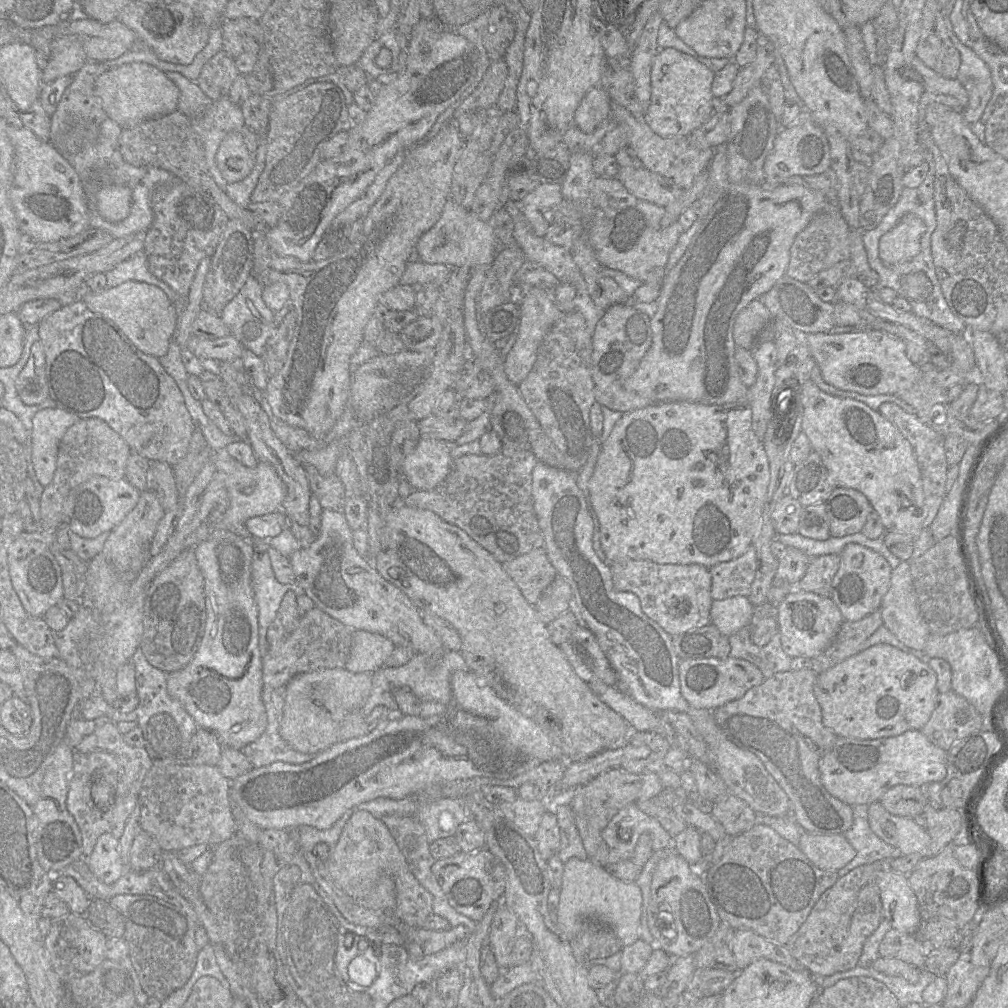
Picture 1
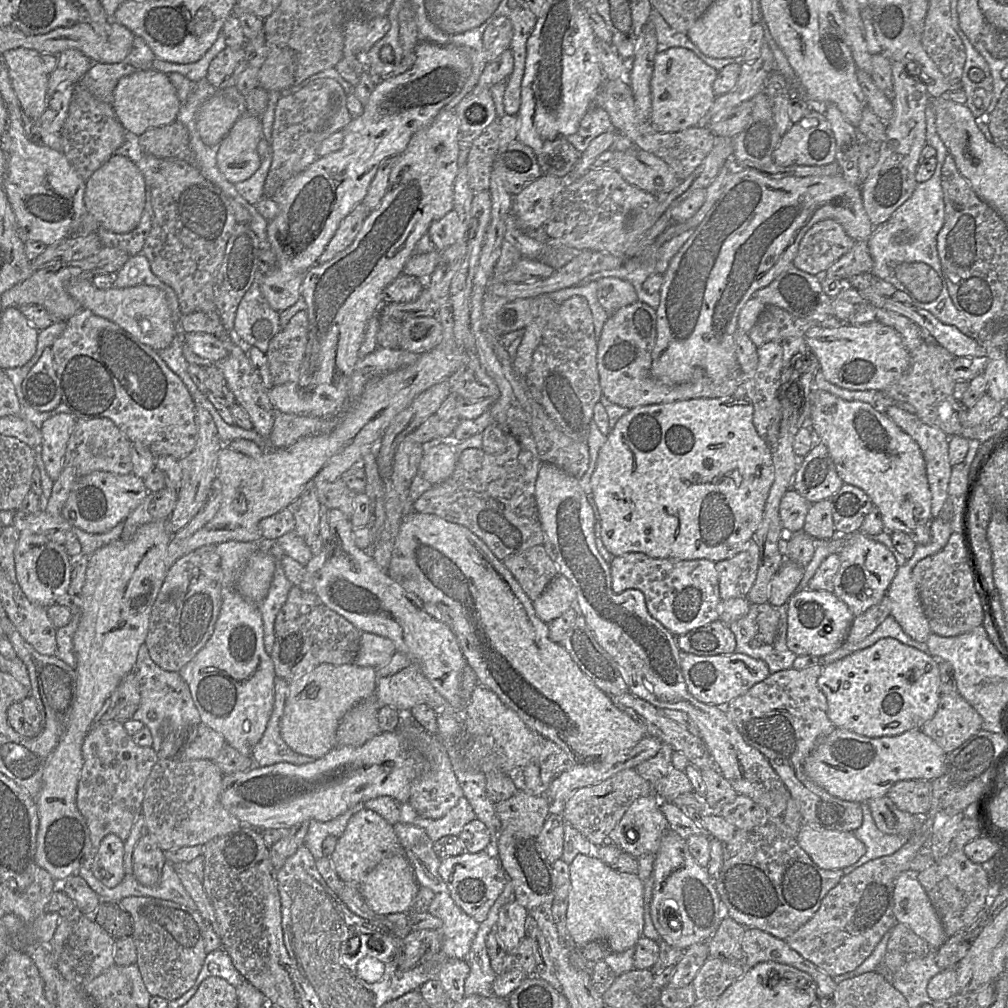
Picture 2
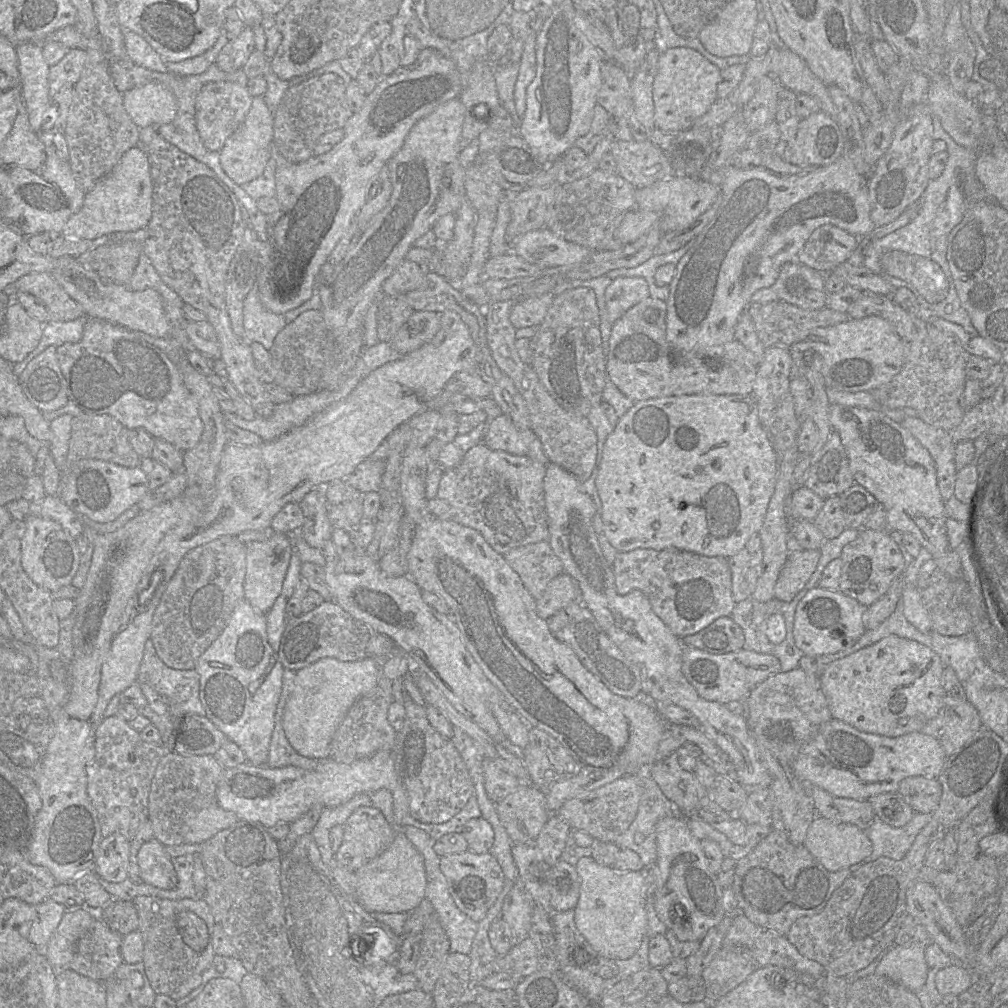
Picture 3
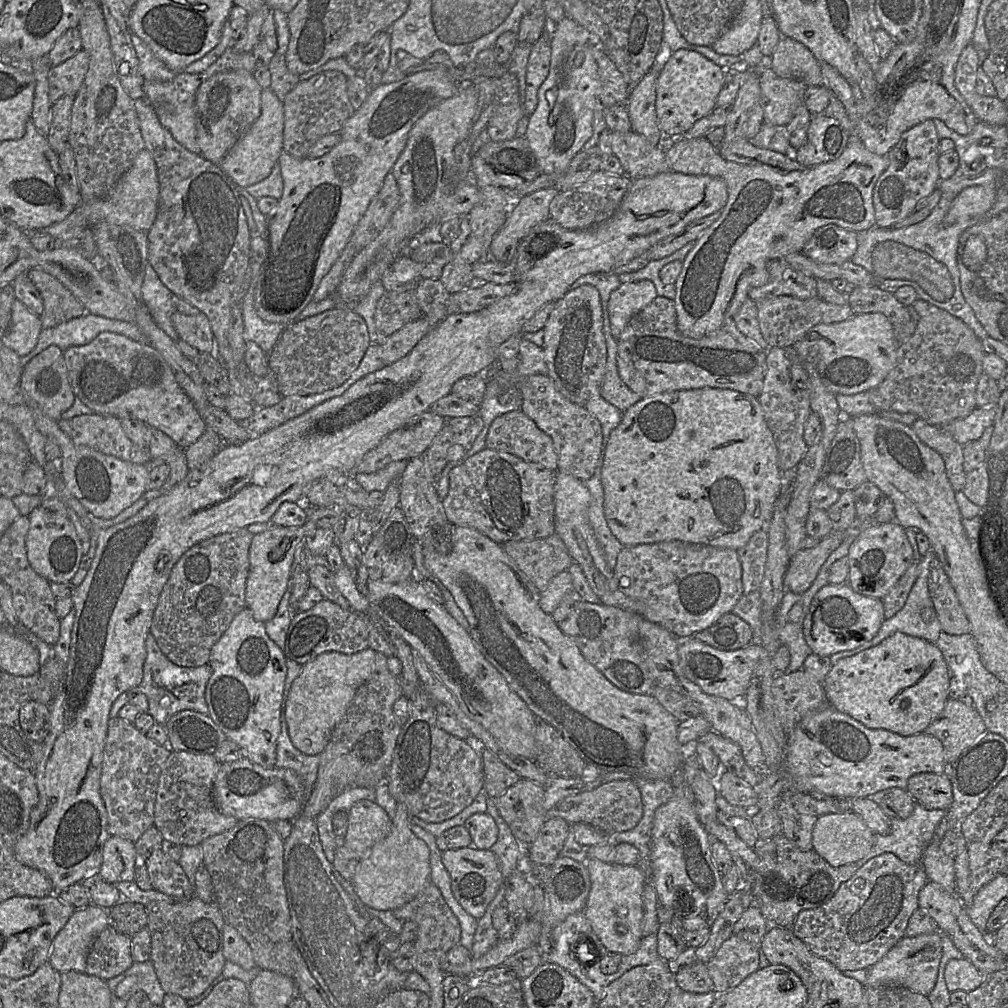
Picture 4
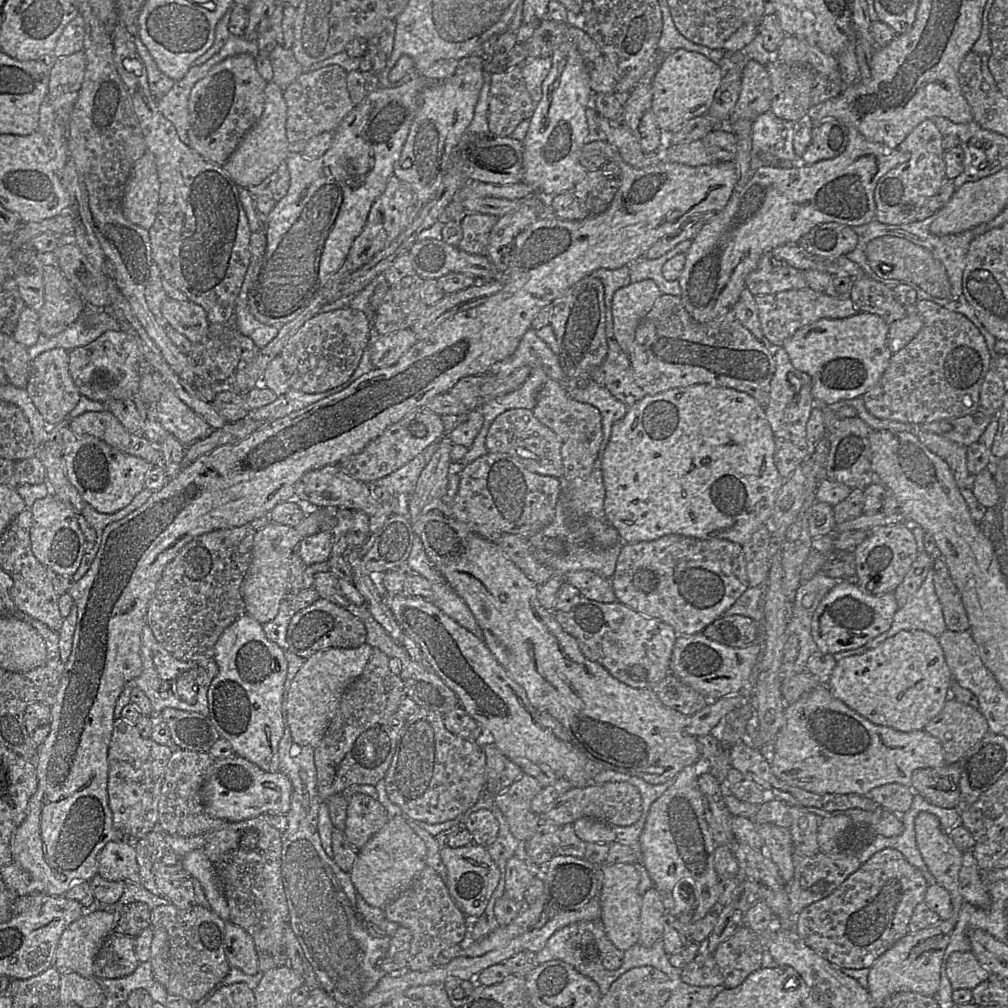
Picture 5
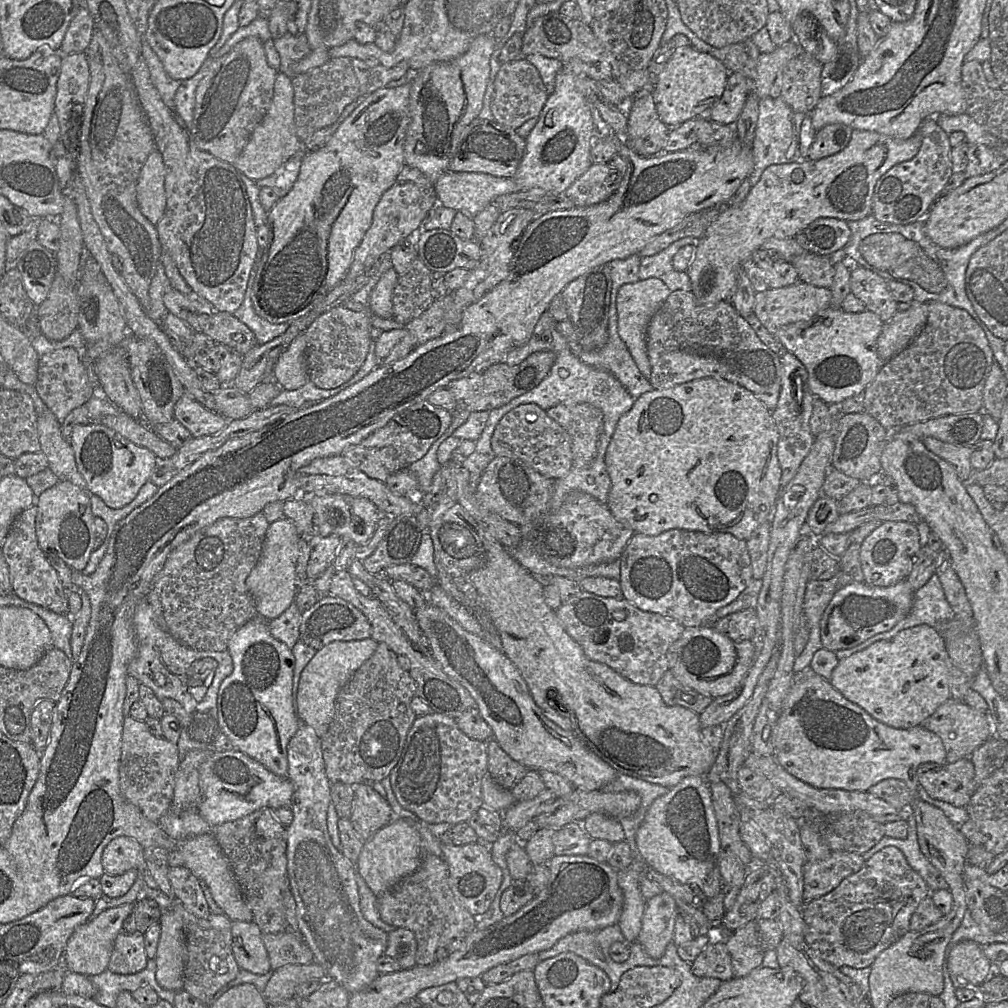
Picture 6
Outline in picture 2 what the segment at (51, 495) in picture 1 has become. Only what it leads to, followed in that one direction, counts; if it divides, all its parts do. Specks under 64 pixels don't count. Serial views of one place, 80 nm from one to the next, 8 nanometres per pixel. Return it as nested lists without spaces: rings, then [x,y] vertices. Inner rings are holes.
[[[106,417],[77,419],[67,443],[60,474],[54,481],[44,510],[53,515],[61,514],[73,484],[82,476],[94,471],[126,475],[132,472],[132,467],[131,442],[112,420]]]

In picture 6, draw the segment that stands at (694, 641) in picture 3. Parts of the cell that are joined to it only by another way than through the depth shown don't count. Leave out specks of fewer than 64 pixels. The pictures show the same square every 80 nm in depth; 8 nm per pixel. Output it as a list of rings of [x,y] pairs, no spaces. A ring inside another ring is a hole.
[[[755,608],[745,609],[721,618],[711,626],[720,634],[727,636],[734,642],[751,640],[757,625]]]

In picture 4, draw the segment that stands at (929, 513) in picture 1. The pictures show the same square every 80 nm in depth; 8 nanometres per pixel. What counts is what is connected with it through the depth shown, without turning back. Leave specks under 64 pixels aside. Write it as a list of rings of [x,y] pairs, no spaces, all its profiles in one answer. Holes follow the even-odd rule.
[[[917,419],[910,427],[924,445],[941,456],[953,490],[961,491],[966,481],[966,473],[963,470],[963,446],[940,427],[932,426],[922,419]]]

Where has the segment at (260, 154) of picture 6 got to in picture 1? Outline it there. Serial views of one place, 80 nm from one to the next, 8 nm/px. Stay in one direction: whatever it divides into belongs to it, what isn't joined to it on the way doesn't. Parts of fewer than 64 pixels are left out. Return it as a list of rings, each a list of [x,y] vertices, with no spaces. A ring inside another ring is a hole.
[[[240,131],[228,133],[221,141],[215,162],[228,184],[242,181],[254,167],[254,158],[248,151]]]

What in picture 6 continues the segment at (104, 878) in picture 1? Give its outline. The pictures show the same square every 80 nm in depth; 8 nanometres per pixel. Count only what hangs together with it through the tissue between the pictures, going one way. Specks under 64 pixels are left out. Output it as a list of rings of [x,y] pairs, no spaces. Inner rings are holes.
[[[121,836],[113,839],[102,853],[101,862],[104,873],[117,876],[136,869],[138,876],[142,877],[146,869],[143,849],[144,847],[131,837]]]

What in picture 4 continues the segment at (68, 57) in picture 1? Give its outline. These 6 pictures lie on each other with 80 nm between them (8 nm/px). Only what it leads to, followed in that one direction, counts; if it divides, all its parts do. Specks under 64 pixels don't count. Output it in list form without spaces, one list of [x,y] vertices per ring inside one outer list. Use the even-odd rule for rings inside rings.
[[[82,49],[64,62],[51,66],[48,76],[48,96],[51,105],[63,96],[75,97],[87,69],[88,55]]]

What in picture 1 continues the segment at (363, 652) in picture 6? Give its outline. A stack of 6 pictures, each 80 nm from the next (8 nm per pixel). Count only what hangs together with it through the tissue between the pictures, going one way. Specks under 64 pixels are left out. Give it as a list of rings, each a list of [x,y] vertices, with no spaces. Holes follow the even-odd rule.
[[[320,669],[295,675],[286,686],[280,735],[293,749],[319,754],[338,741],[343,719],[359,710],[371,693],[372,673],[352,673],[347,669]]]

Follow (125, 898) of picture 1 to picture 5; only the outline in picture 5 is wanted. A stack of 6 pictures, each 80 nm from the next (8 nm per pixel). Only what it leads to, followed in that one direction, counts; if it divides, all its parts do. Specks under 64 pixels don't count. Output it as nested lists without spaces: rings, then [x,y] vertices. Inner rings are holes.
[[[173,904],[152,908],[150,928],[164,928],[168,934],[169,980],[165,985],[168,994],[179,995],[194,1003],[203,998],[227,976],[231,965],[226,956],[226,922],[210,908],[204,908],[199,904],[188,909],[181,909]]]

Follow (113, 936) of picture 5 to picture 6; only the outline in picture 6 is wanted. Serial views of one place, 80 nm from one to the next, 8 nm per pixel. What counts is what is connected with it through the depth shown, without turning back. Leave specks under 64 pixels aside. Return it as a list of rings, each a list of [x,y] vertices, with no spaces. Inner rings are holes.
[[[121,932],[114,941],[107,970],[116,974],[134,974],[142,971],[147,961],[144,936]]]

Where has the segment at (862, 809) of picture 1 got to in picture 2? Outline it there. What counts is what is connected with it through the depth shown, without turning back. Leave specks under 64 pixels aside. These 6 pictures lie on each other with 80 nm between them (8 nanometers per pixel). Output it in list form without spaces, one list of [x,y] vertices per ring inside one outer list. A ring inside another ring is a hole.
[[[863,803],[862,824],[853,833],[855,837],[865,845],[866,852],[856,863],[842,870],[844,875],[851,873],[870,860],[892,855],[910,838],[910,836],[886,834],[881,832],[875,825],[870,809],[866,803]]]

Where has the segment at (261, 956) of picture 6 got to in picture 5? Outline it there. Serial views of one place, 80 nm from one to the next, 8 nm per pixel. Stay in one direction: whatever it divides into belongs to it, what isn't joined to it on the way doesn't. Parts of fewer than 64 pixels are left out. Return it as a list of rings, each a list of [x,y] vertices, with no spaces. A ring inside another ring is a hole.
[[[226,922],[226,956],[231,967],[237,967],[249,975],[259,971],[259,952],[253,937],[242,927]]]

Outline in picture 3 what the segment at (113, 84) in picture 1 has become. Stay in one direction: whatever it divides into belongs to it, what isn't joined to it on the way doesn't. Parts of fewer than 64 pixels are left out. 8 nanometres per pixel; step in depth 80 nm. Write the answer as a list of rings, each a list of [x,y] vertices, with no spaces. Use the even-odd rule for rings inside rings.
[[[149,82],[125,91],[123,104],[139,129],[172,122],[178,108],[173,93],[159,82]]]

